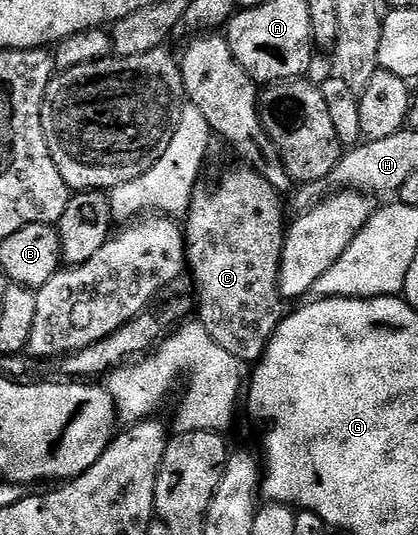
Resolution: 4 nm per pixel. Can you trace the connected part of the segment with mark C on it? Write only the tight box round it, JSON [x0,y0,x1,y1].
[183,164,287,364]

